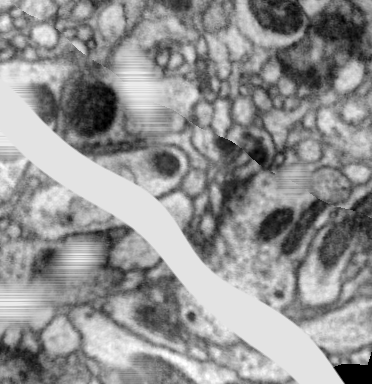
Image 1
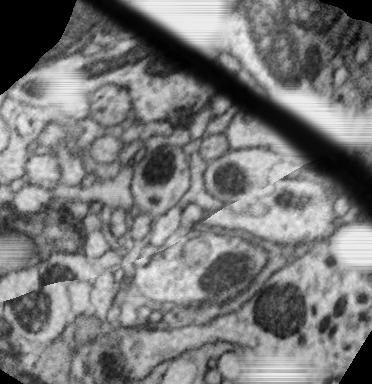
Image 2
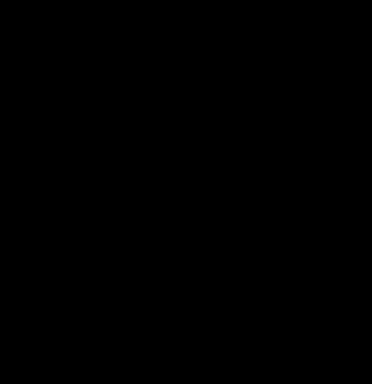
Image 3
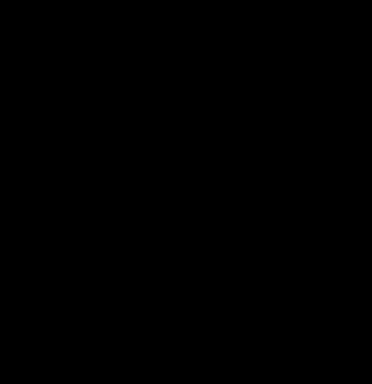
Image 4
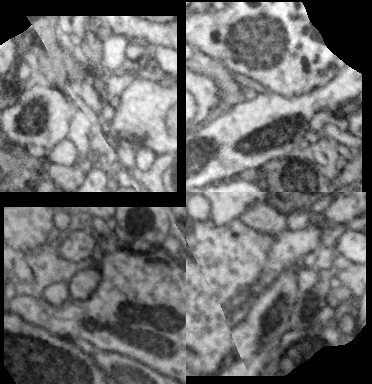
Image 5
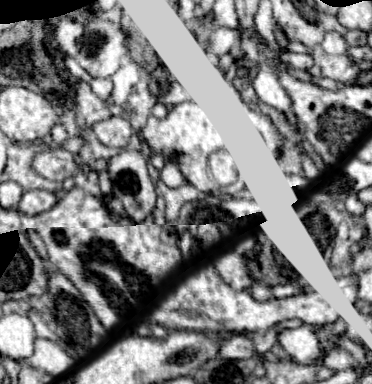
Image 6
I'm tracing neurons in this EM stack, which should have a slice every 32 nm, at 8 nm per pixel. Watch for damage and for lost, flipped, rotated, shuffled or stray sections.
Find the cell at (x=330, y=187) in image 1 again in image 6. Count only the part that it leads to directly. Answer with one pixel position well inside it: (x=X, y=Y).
(x=33, y=203)

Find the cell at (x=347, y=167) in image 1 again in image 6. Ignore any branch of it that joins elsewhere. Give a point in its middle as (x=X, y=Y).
(x=9, y=194)

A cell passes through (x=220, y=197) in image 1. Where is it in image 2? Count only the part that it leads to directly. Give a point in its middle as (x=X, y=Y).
(x=199, y=126)

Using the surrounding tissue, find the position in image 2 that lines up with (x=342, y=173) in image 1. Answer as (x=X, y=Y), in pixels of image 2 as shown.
(x=91, y=113)

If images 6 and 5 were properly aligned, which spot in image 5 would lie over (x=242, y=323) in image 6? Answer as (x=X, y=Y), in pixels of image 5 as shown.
(x=299, y=254)

